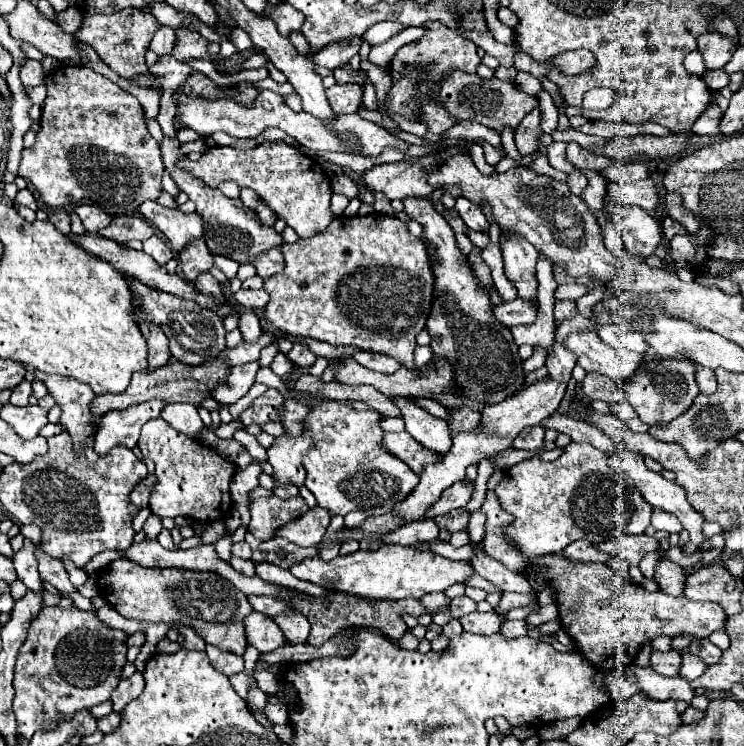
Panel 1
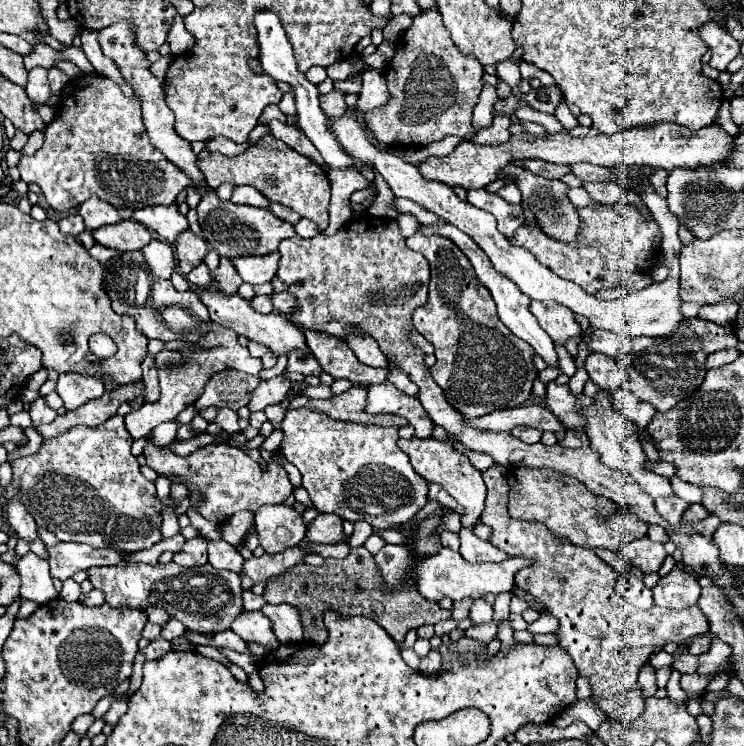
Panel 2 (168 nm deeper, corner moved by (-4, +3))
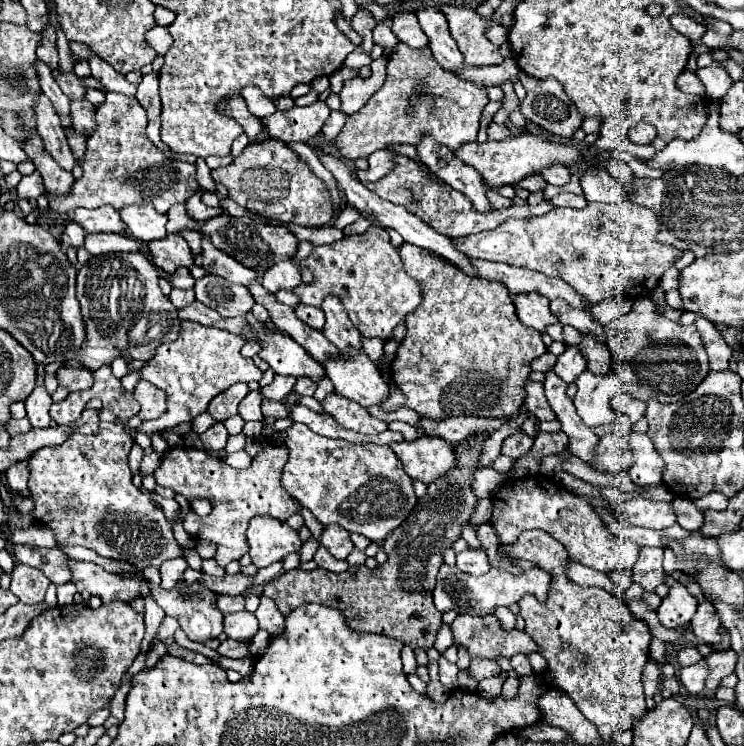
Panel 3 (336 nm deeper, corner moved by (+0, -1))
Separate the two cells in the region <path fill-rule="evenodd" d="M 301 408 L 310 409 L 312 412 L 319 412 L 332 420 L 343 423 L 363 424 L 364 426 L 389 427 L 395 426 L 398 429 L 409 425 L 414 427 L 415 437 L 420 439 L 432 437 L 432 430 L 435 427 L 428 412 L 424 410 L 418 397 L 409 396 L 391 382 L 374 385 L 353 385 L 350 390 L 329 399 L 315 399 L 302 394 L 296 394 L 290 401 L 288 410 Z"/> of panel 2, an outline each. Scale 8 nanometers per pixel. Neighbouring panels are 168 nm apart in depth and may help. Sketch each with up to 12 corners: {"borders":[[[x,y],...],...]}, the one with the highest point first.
{"borders":[[[389,381],[363,387],[367,414],[401,416],[415,437],[435,424],[418,397]],[[363,385],[329,399],[296,394],[288,410],[319,412],[332,420],[398,429],[401,416],[364,411]]]}

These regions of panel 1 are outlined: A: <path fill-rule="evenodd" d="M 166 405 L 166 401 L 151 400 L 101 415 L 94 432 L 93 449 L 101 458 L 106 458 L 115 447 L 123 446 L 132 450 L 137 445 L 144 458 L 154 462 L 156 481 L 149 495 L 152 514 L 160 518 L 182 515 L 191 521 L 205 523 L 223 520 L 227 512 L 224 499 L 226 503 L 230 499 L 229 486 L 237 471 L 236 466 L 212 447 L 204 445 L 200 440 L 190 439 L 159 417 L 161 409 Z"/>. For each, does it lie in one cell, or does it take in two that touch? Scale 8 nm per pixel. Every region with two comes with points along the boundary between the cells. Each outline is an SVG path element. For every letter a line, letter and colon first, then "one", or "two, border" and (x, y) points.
A: two, border (158, 417), (150, 418), (141, 427), (137, 444)

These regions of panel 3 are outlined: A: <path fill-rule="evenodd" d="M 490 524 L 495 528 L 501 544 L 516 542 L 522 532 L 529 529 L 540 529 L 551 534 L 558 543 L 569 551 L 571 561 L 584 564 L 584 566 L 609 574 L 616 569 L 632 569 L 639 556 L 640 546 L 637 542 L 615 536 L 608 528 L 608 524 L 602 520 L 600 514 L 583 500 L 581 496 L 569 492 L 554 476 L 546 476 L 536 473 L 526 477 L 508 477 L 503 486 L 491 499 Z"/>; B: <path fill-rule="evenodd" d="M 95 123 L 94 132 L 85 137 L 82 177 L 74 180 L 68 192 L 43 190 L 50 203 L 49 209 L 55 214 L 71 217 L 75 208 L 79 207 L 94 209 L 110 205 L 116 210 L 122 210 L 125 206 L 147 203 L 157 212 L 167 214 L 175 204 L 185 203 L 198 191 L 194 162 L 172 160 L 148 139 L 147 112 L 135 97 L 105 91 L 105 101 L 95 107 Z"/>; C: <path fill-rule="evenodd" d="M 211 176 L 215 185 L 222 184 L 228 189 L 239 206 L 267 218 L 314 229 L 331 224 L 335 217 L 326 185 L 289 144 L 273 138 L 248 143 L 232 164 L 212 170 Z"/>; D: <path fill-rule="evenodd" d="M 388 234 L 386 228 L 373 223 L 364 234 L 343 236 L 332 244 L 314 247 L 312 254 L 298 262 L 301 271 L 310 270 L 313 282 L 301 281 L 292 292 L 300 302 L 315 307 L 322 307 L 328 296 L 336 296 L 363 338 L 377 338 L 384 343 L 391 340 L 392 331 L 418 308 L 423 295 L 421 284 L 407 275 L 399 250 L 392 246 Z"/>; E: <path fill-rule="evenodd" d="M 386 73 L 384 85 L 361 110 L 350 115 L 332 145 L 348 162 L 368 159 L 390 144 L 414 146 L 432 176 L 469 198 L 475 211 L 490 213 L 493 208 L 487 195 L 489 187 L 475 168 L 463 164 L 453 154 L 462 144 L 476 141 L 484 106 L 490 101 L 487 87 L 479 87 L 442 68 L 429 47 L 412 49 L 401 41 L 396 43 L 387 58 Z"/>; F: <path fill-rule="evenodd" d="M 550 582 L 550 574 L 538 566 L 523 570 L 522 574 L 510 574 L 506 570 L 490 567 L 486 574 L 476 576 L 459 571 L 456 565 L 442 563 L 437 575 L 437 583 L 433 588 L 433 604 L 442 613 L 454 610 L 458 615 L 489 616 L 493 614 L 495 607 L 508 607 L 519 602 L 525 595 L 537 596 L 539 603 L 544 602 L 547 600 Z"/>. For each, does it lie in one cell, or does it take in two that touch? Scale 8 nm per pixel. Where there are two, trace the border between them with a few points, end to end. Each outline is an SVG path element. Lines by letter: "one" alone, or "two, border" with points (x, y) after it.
A: one
B: one
C: one
D: one
E: two, border (417, 147), (417, 144), (425, 135), (430, 135), (452, 151)
F: one

